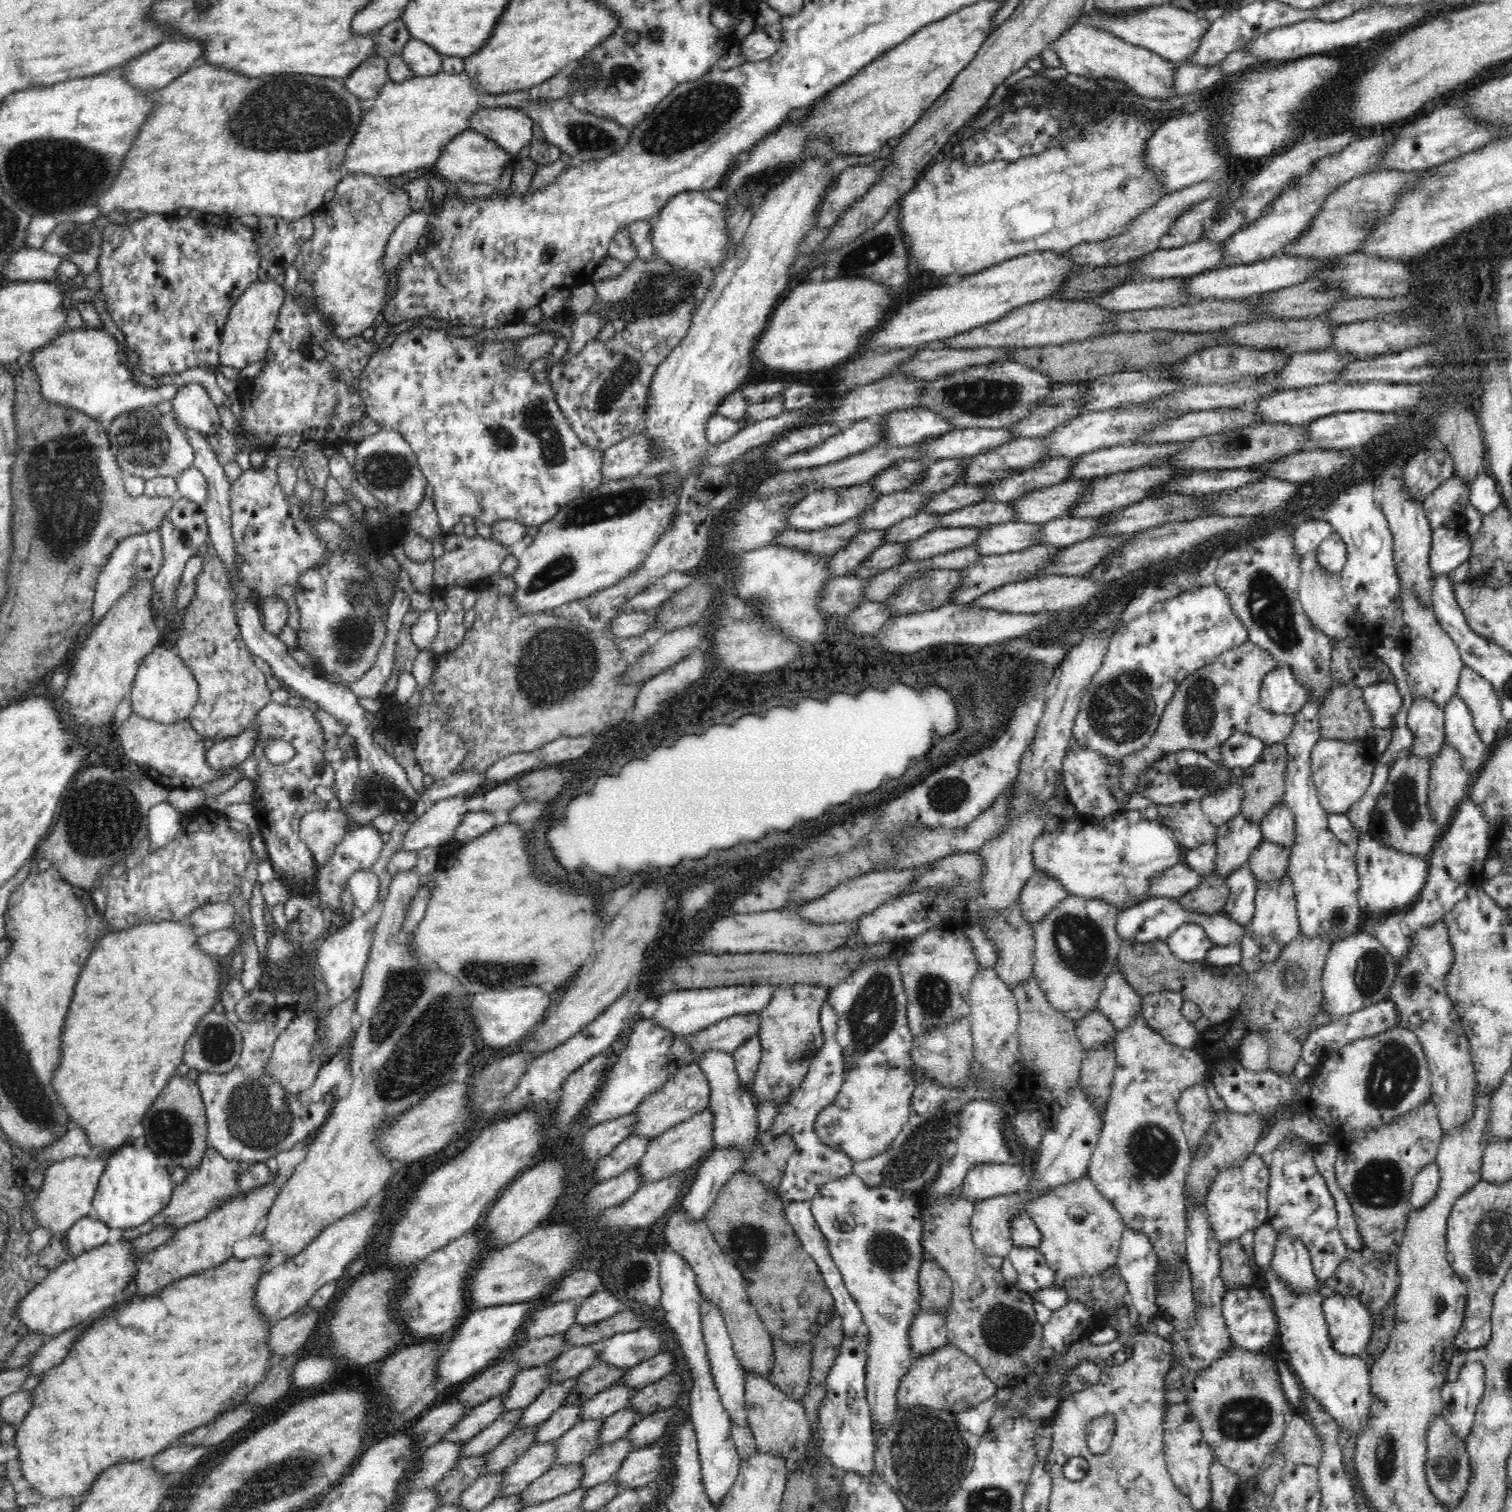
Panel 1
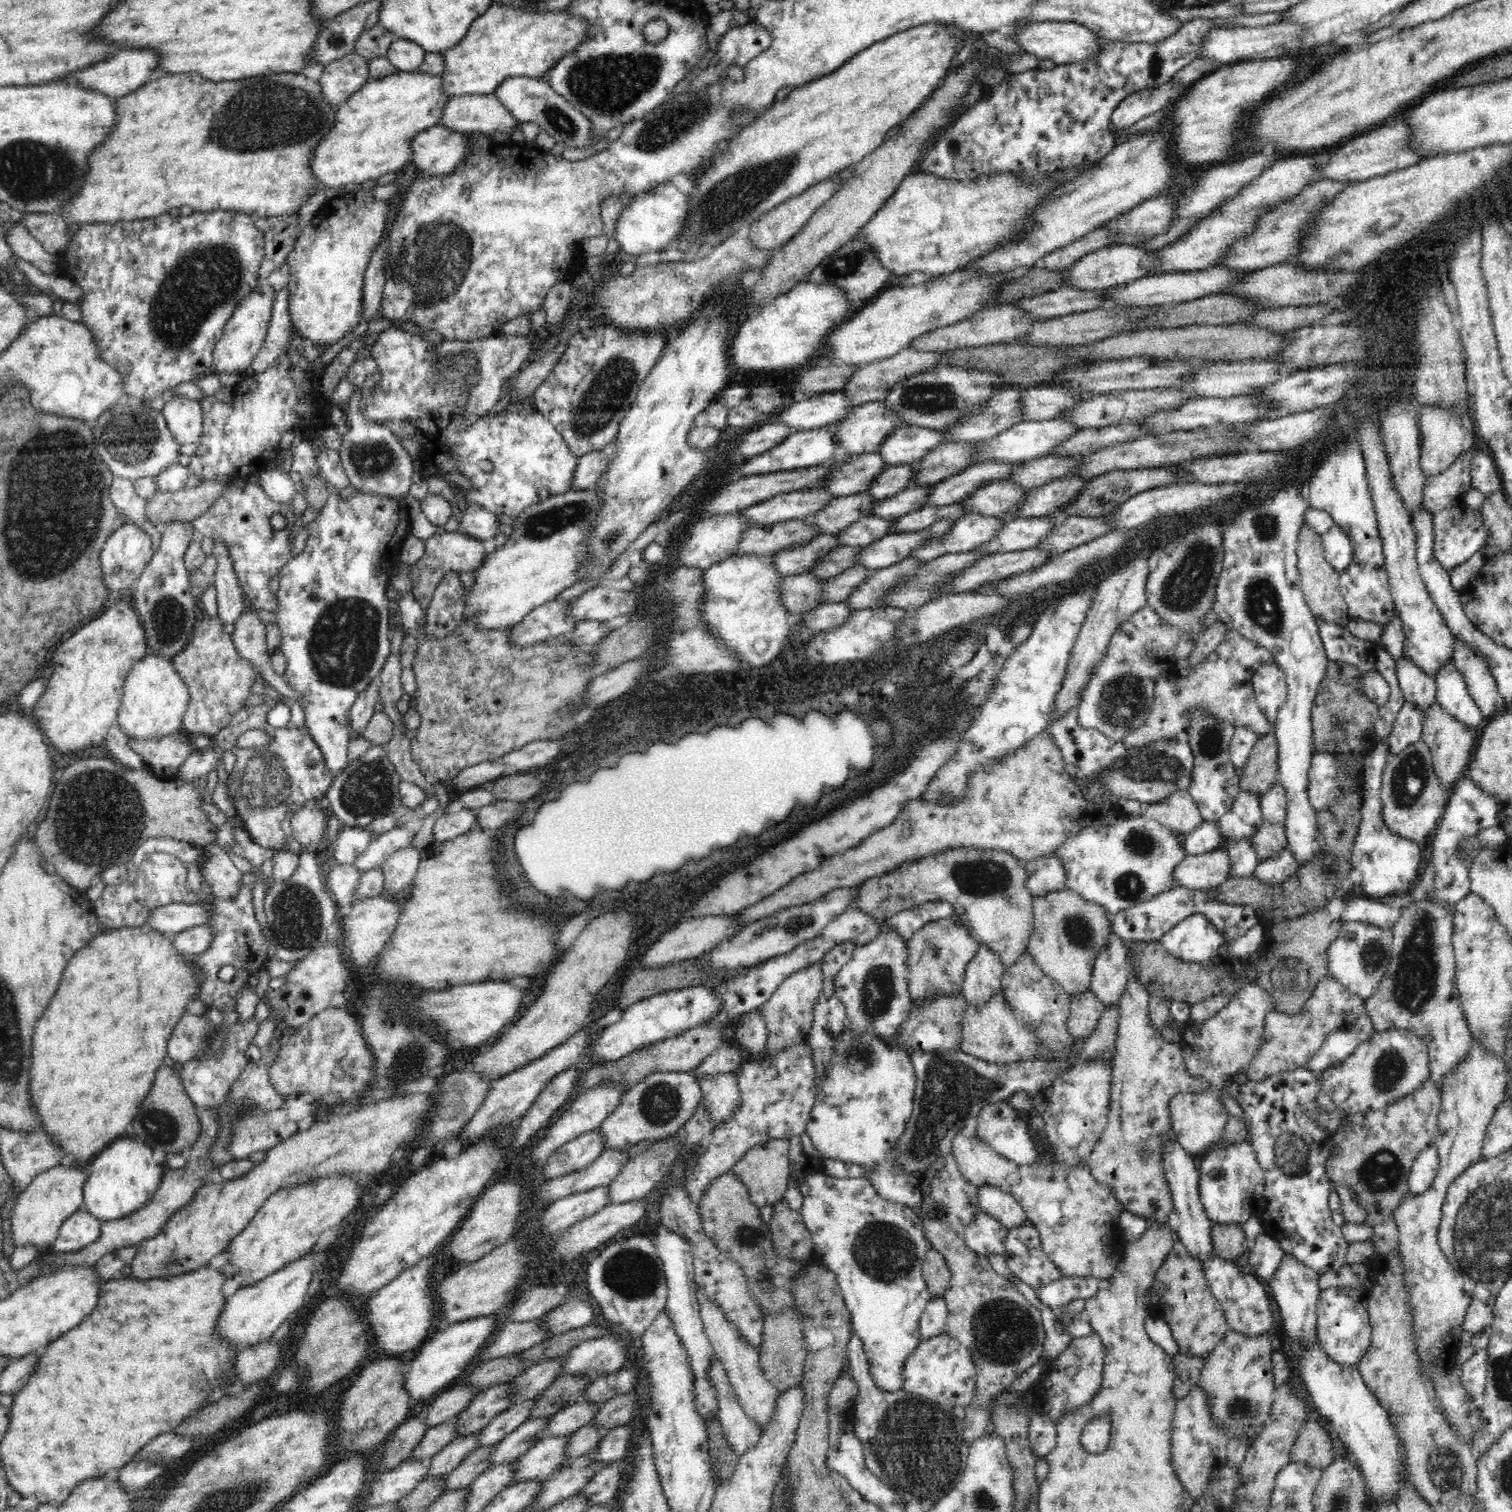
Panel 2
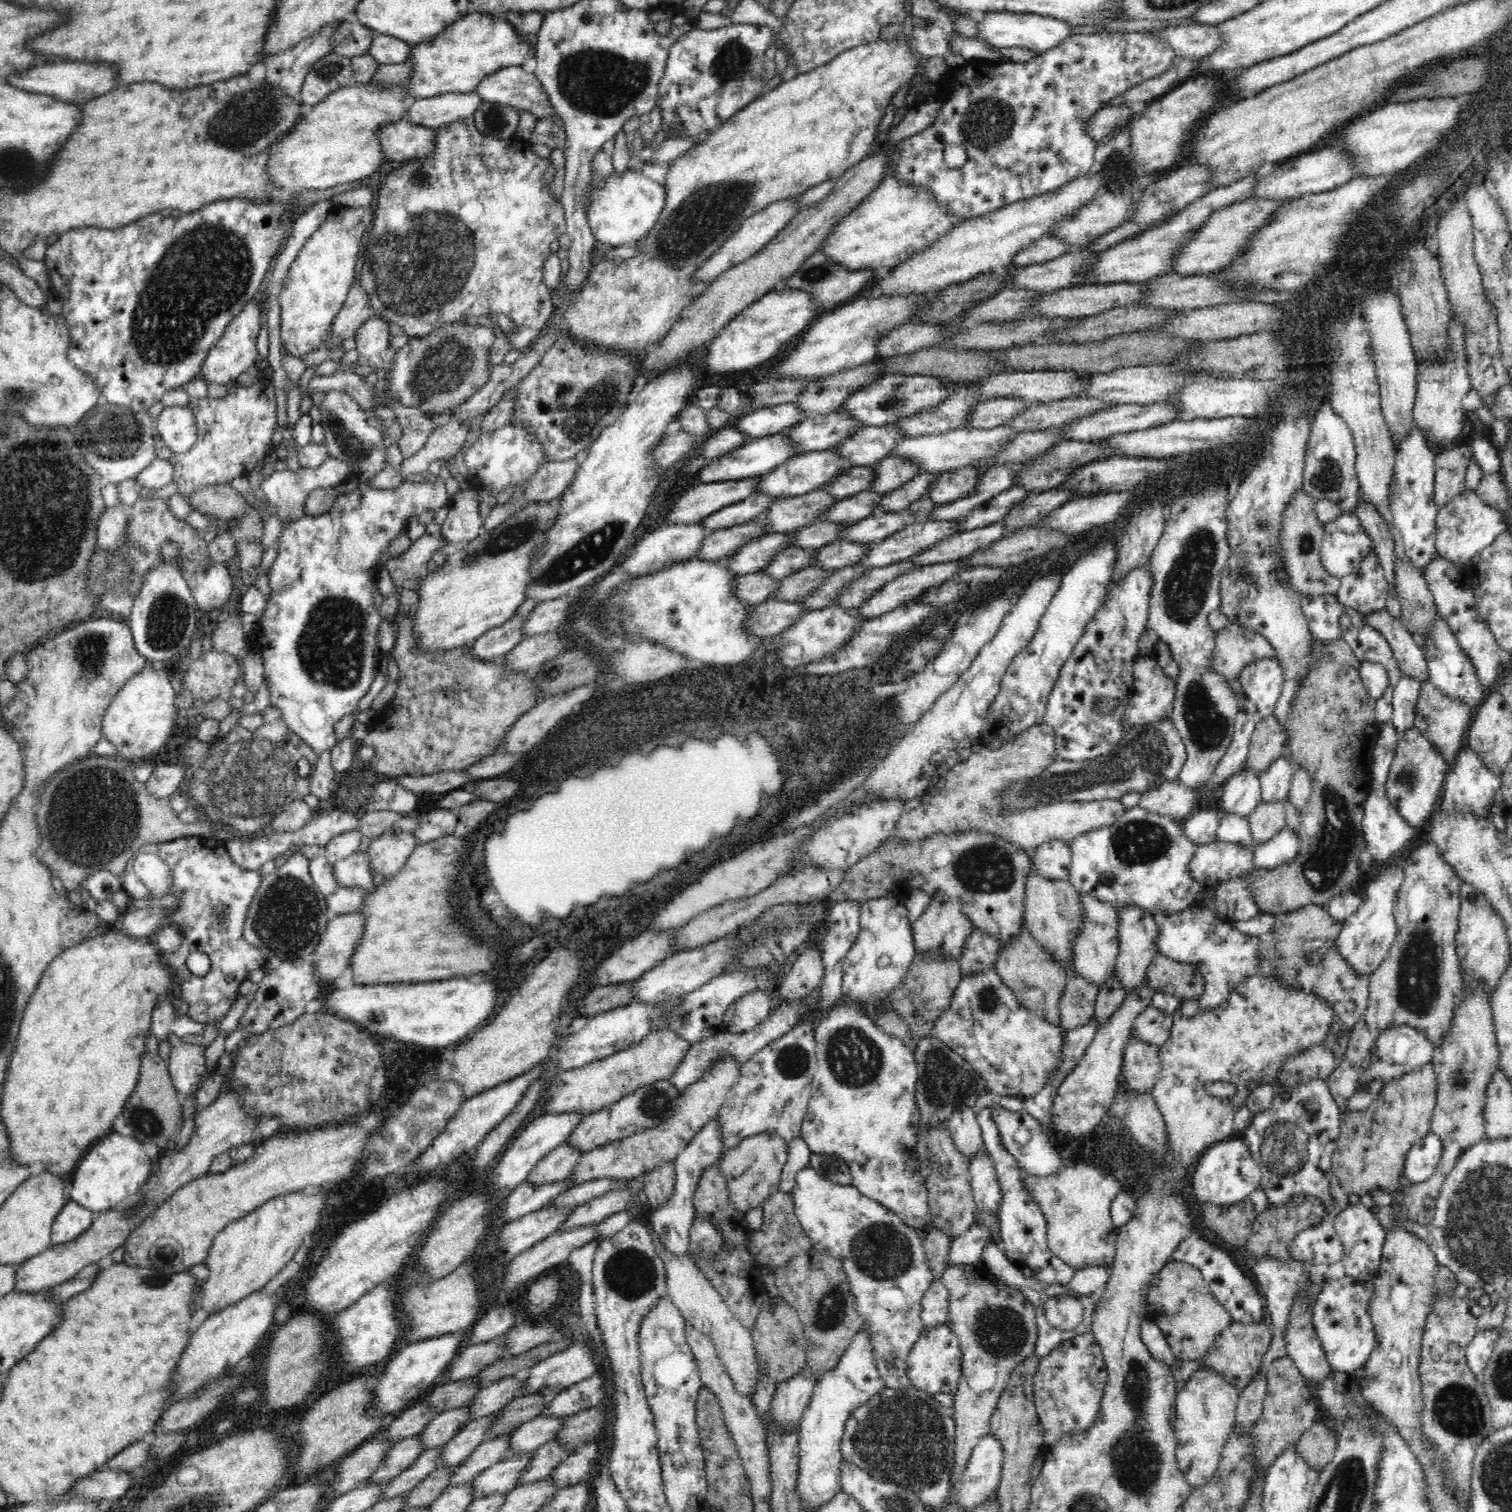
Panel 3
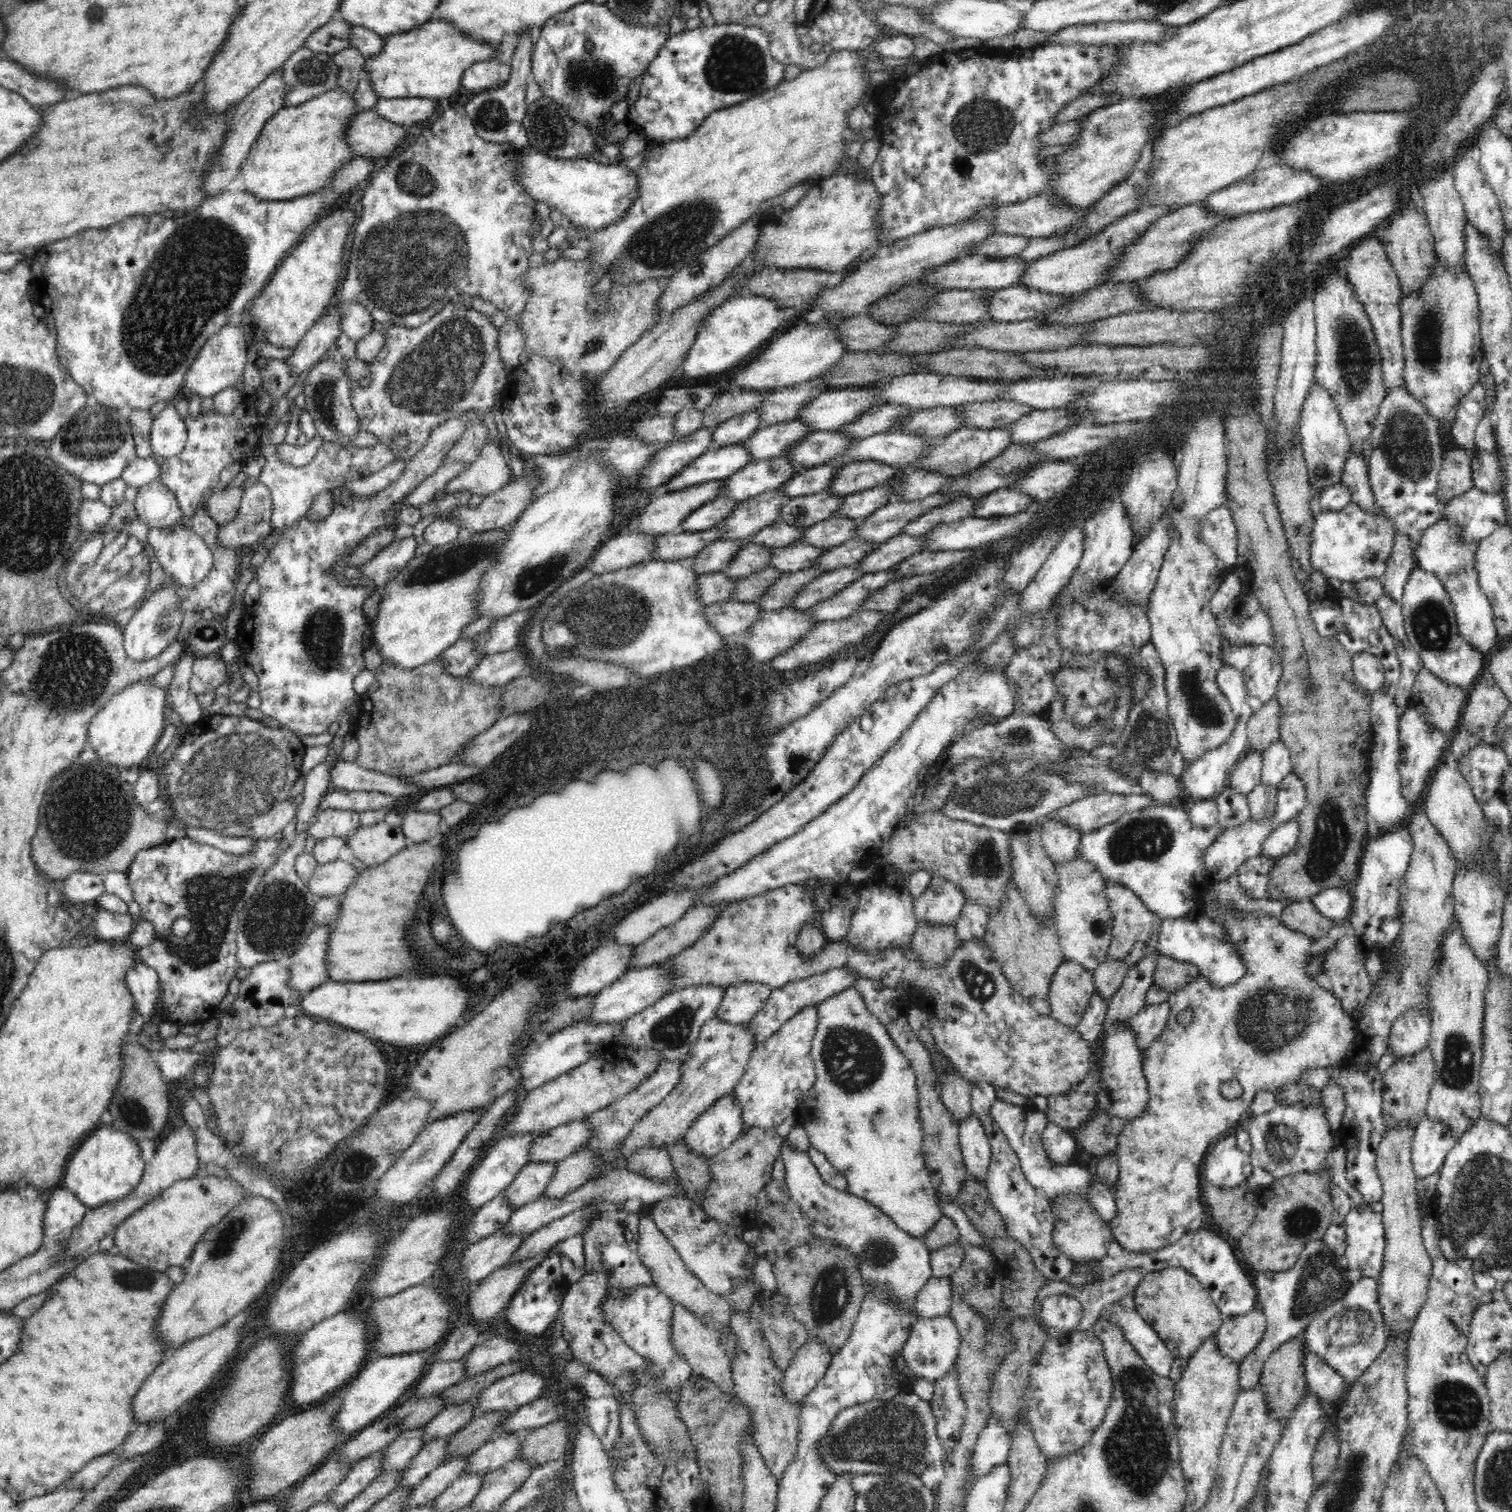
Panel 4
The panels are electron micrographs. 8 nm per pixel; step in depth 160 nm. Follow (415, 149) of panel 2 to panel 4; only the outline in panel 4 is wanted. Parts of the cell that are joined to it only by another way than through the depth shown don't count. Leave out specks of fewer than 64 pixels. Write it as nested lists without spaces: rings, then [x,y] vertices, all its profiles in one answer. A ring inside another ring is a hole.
[[[375,109],[358,111],[347,124],[344,139],[354,154],[384,158],[396,155],[409,142],[412,129],[390,122],[375,113]]]

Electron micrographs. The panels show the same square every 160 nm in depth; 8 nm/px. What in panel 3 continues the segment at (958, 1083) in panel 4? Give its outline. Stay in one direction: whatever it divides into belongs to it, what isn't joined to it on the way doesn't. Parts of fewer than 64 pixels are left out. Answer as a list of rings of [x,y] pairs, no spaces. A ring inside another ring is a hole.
[[[963,1105],[958,1112],[953,1112],[948,1120],[948,1130],[958,1151],[964,1153],[969,1160],[977,1155],[977,1152],[986,1151],[982,1129],[977,1122],[977,1115],[968,1105]]]

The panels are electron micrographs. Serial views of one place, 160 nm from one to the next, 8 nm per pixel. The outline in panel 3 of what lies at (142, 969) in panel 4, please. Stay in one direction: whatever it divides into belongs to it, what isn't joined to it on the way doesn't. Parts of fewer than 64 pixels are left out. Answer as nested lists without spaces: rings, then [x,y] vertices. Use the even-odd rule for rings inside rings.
[[[172,999],[160,1000],[156,1008],[152,1009],[152,1035],[158,1041],[168,1042],[170,1035],[182,1039],[188,1035],[202,1035],[206,1024],[195,1022],[187,1014],[176,1015],[172,1006]]]

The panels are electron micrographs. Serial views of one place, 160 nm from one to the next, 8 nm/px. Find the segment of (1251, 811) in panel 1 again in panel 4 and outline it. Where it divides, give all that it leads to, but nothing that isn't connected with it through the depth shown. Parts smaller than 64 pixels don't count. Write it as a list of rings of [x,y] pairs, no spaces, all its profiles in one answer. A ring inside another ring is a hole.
[[[1272,697],[1254,711],[1247,722],[1249,748],[1262,751],[1275,740],[1280,739],[1281,718],[1277,697]]]

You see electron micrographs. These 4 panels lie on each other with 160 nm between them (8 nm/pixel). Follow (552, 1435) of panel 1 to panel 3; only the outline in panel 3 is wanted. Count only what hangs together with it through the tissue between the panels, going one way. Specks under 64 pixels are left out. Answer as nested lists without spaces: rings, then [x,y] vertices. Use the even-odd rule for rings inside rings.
[[[510,1435],[486,1440],[456,1467],[450,1476],[450,1487],[470,1484],[478,1474],[508,1458],[511,1458]]]

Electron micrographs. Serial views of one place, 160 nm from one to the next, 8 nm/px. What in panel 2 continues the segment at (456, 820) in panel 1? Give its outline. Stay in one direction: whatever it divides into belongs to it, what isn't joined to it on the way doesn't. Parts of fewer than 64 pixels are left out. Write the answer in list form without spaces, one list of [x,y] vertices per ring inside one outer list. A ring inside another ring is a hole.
[[[397,826],[384,834],[375,836],[367,849],[359,857],[356,857],[352,864],[353,867],[362,873],[378,867],[386,860],[387,856],[390,856],[390,853],[412,845],[414,835]]]

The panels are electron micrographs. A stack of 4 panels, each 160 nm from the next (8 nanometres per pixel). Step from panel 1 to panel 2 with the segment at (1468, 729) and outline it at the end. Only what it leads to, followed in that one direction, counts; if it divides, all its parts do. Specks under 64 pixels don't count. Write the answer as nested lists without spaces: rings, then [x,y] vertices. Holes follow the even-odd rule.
[[[1454,659],[1442,665],[1435,676],[1436,698],[1442,708],[1454,715],[1462,724],[1476,729],[1478,734],[1486,724],[1480,707],[1472,699],[1462,671],[1454,665]]]

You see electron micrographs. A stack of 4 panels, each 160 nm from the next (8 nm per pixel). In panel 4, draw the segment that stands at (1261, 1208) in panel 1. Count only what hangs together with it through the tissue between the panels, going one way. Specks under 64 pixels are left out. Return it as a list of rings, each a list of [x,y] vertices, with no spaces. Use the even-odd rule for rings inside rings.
[[[1234,1135],[1220,1138],[1203,1162],[1206,1168],[1206,1184],[1224,1189],[1237,1187],[1247,1180],[1254,1168],[1250,1153],[1242,1152]]]

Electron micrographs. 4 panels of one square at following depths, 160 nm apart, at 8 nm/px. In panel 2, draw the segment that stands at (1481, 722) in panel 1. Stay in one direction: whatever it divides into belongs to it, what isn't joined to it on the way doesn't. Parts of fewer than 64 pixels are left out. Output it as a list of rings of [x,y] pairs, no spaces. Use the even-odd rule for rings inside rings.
[[[1454,637],[1454,665],[1462,671],[1468,691],[1476,705],[1480,707],[1482,716],[1488,720],[1500,709],[1502,704],[1498,683],[1495,681],[1492,669],[1482,653],[1474,651],[1470,645],[1466,645],[1460,637]]]

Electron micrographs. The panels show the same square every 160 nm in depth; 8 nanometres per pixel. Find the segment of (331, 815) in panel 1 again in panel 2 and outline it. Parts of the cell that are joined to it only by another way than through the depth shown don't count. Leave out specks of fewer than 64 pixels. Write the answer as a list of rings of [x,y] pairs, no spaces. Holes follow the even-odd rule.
[[[307,806],[291,816],[289,823],[293,830],[293,837],[302,844],[303,849],[314,852],[316,844],[326,835],[326,822],[329,814],[329,811]]]

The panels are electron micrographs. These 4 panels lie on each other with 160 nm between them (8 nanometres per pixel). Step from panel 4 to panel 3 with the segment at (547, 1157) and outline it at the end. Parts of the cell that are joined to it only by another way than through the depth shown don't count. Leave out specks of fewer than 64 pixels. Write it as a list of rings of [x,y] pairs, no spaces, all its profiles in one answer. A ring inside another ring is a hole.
[[[669,1079],[658,1080],[648,1086],[642,1086],[623,1096],[615,1104],[584,1116],[582,1122],[574,1128],[564,1143],[586,1152],[620,1140],[622,1137],[630,1136],[636,1131],[656,1127],[657,1124],[668,1120],[672,1116],[672,1112],[678,1108],[680,1093],[681,1091],[674,1088]]]

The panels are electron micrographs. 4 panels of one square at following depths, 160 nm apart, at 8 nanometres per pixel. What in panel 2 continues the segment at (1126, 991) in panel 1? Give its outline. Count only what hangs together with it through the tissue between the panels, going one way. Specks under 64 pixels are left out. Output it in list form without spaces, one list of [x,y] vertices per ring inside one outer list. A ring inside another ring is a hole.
[[[1109,926],[1106,946],[1096,956],[1092,970],[1091,992],[1105,1005],[1118,1006],[1128,984],[1132,966],[1127,960],[1128,944],[1120,939]]]

